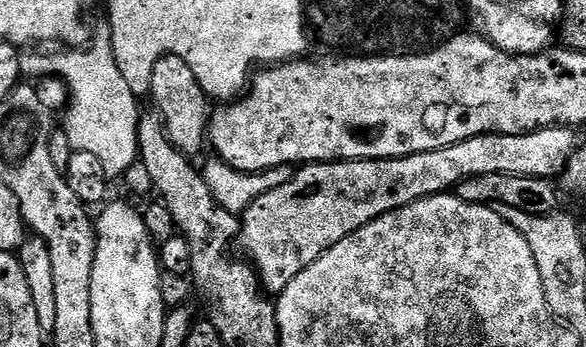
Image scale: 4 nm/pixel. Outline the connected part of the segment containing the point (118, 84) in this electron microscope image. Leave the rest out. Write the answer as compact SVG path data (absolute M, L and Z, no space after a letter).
M102 28L95 34L93 31L85 48L62 53L66 54L44 59L41 73L57 76L68 91L64 122L66 118L66 142L71 146L69 149L74 152L90 152L96 156L104 166L107 179L114 180L121 174L123 177L135 166L138 157L140 100L132 88L128 88L124 76L120 76L120 68L116 68L109 29Z

